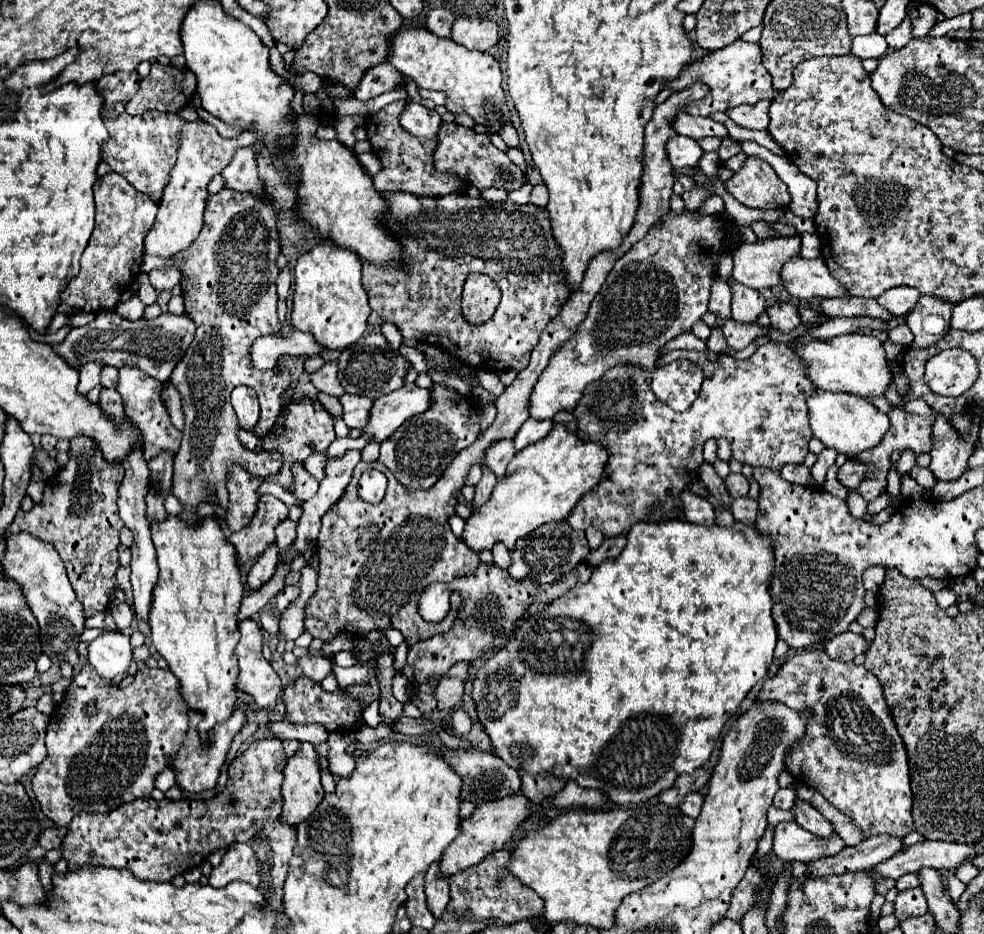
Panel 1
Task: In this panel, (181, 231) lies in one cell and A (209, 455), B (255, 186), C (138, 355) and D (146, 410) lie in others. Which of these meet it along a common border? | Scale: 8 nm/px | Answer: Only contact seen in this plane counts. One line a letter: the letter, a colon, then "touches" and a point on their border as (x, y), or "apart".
A: touches (190, 243)
B: touches (231, 158)
C: apart
D: apart

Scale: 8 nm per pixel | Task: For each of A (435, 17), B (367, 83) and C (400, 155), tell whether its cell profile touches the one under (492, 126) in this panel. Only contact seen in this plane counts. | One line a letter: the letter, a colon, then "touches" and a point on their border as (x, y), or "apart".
A: touches (436, 34)
B: touches (395, 68)
C: apart

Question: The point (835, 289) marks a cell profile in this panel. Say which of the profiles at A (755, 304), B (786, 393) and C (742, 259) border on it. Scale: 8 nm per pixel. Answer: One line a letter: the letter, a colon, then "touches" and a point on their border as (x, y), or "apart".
A: apart
B: apart
C: touches (782, 267)

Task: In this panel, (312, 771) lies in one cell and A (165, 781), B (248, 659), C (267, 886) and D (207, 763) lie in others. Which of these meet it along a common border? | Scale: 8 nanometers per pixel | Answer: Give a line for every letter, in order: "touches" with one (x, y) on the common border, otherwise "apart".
A: apart
B: apart
C: touches (287, 824)
D: apart

